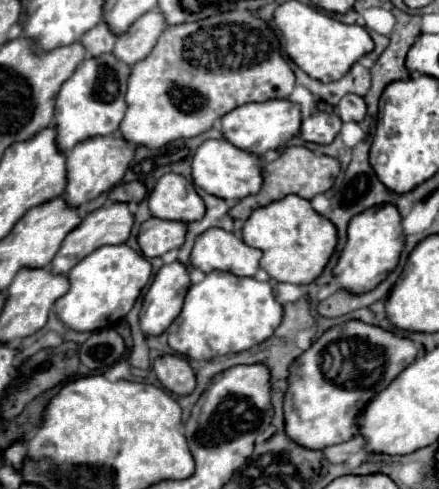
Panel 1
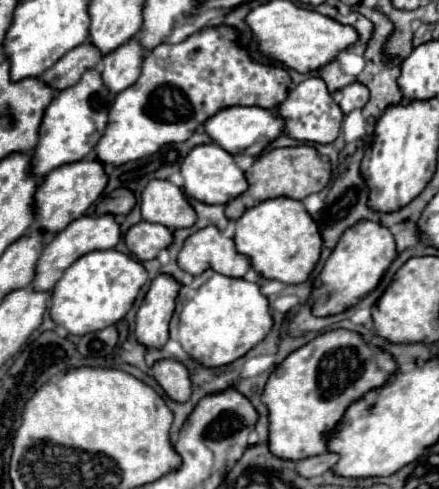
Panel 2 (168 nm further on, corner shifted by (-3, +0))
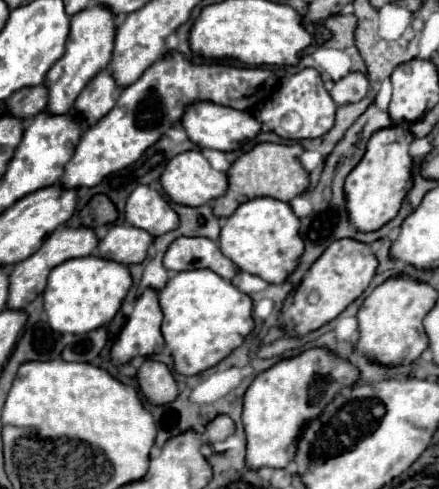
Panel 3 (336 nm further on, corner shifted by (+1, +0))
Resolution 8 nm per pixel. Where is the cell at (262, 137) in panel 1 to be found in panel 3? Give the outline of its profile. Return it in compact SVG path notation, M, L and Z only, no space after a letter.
M198 101L198 103L188 103L182 113L182 127L188 133L188 139L196 143L198 147L206 149L216 149L216 151L236 151L244 141L250 141L258 135L260 123L256 121L254 115L246 111L238 111L232 107L216 105L212 101Z

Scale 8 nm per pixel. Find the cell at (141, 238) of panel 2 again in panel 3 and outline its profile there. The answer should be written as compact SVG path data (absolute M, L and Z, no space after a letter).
M114 225L106 233L106 237L100 239L96 255L122 265L142 263L152 241L154 237L144 229L130 225Z

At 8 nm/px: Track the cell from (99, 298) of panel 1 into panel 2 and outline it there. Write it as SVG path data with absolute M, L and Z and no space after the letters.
M116 249L90 251L72 263L62 279L52 291L50 317L56 325L62 325L72 335L86 335L90 331L100 331L124 319L130 311L140 287L148 281L148 271L144 265L130 255Z

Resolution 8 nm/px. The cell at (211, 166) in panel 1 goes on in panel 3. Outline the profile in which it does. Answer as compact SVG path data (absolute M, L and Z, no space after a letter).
M186 151L186 153L180 153L174 159L170 159L170 163L166 165L166 171L160 175L160 183L162 183L164 193L174 203L188 205L188 207L206 205L208 201L220 197L228 187L226 175L216 171L200 151Z

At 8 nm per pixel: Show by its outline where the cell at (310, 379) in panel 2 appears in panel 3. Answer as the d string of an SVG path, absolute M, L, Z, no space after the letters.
M308 349L298 357L284 359L268 371L254 377L244 393L242 423L246 431L246 467L258 471L262 467L282 469L296 453L296 439L306 421L334 399L336 391L358 381L358 369L346 359L328 353L326 349Z

